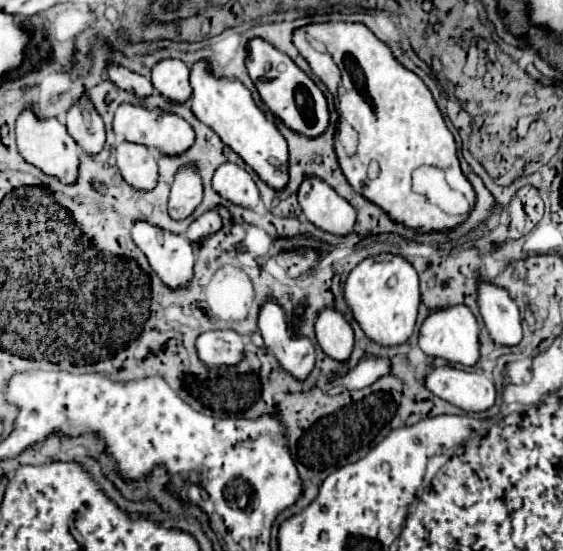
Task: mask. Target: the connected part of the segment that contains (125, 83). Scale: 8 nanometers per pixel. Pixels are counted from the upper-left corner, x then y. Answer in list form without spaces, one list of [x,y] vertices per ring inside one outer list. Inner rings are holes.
[[[110,64],[108,66],[108,76],[118,88],[122,88],[126,92],[132,92],[132,94],[136,94],[140,98],[148,98],[148,96],[154,94],[154,86],[152,86],[150,78],[138,76],[138,74],[134,74],[134,72],[130,72],[130,70],[122,68],[122,66]]]

